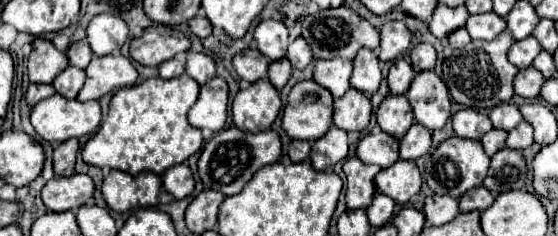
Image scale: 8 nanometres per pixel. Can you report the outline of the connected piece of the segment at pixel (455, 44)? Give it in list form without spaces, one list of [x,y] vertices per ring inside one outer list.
[[[459,28],[459,30],[455,30],[451,36],[449,36],[449,46],[451,48],[463,48],[465,44],[469,44],[469,34],[467,34],[467,30],[465,28]]]

